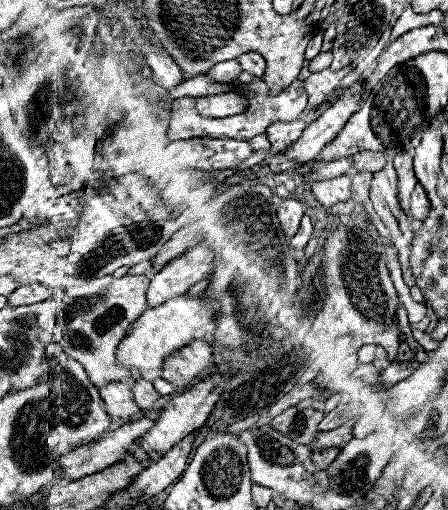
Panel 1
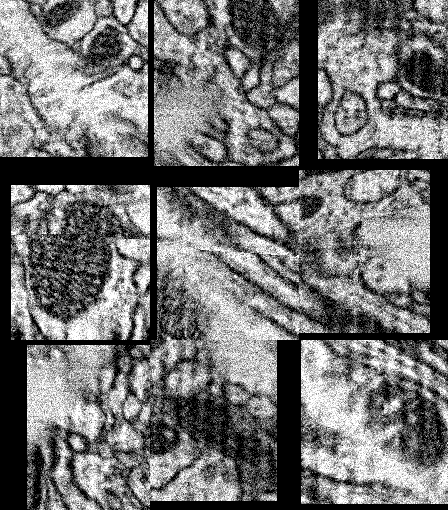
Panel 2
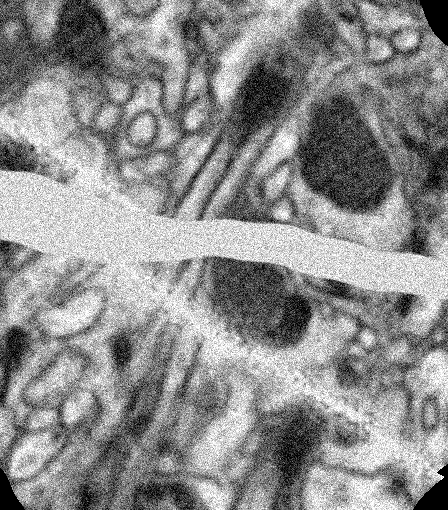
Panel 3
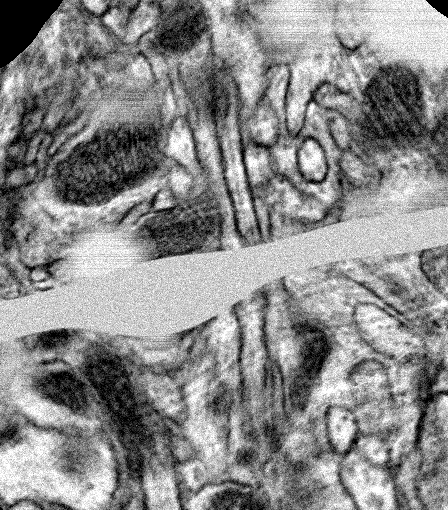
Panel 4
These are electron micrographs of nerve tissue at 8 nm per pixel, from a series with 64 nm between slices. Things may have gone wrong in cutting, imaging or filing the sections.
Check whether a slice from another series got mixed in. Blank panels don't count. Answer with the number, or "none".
none

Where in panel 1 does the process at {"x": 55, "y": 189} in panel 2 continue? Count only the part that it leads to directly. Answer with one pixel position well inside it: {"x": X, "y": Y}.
{"x": 363, "y": 161}

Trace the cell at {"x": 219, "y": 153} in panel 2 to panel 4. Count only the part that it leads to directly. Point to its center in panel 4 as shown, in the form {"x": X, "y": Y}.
{"x": 260, "y": 126}

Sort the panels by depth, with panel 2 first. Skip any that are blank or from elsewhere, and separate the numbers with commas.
2, 3, 4, 1

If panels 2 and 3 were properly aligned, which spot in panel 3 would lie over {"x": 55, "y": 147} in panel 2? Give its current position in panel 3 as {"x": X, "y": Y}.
{"x": 323, "y": 54}

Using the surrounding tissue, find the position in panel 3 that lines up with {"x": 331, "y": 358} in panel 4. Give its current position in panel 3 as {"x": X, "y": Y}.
{"x": 108, "y": 353}

